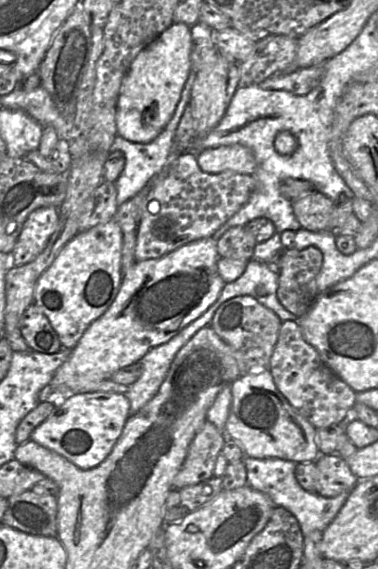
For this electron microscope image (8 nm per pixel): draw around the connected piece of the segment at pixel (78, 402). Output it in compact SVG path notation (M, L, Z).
M88 392L67 396L31 434L31 441L67 458L82 470L102 463L119 439L130 416L130 401L124 393Z

